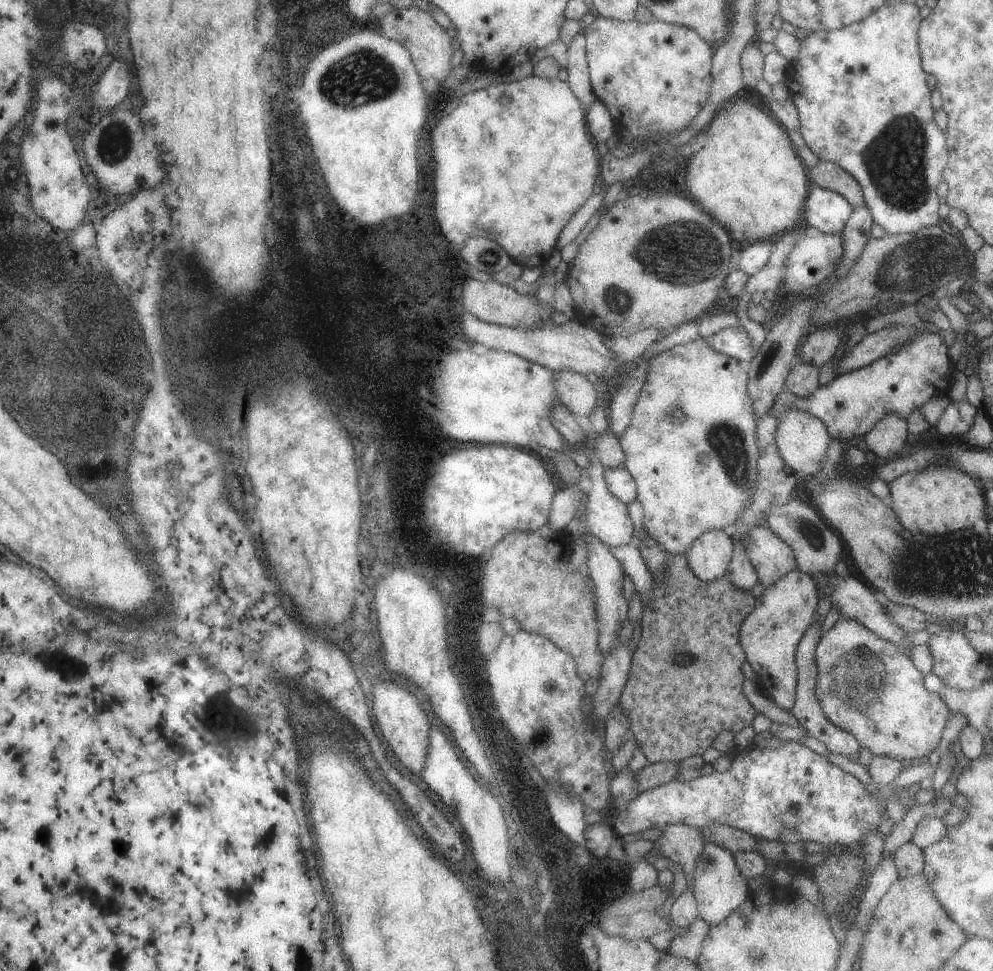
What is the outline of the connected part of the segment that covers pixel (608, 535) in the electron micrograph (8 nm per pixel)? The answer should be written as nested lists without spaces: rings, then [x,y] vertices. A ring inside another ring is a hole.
[[[589,456],[590,475],[586,476],[586,492],[588,494],[588,502],[586,502],[586,510],[582,516],[572,519],[572,522],[565,526],[568,532],[574,536],[582,536],[582,534],[590,534],[594,538],[598,538],[600,542],[610,547],[627,545],[633,539],[634,526],[628,514],[627,505],[612,496],[606,488],[606,480],[604,480],[604,466],[600,464],[600,460],[596,456]]]

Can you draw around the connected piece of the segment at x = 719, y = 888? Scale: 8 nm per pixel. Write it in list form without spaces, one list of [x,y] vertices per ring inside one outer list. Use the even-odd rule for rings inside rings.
[[[710,841],[705,842],[704,850],[696,860],[691,888],[697,902],[697,918],[704,920],[711,928],[723,922],[750,898],[747,882],[748,880],[738,871],[732,852]]]

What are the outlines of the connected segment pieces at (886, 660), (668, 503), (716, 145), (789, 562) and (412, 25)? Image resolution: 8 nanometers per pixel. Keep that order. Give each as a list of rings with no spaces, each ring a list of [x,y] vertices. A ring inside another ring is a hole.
[[[840,617],[839,622],[836,622],[836,624],[821,637],[815,651],[815,664],[817,667],[817,682],[815,683],[814,693],[819,701],[824,717],[833,726],[854,736],[854,739],[860,744],[861,748],[868,748],[874,757],[891,757],[898,761],[908,759],[912,762],[923,761],[927,759],[927,756],[933,751],[938,751],[937,747],[941,742],[941,735],[952,713],[941,700],[938,693],[929,692],[924,688],[923,679],[925,676],[916,669],[910,656],[904,654],[904,652],[893,643],[879,638],[874,632],[868,630],[868,628],[865,628],[856,620]]]
[[[702,337],[697,340],[678,344],[673,348],[666,349],[658,353],[652,364],[646,370],[647,379],[642,386],[642,390],[632,408],[632,414],[626,430],[620,434],[620,446],[624,451],[624,467],[636,483],[638,502],[642,505],[643,512],[640,517],[643,527],[646,528],[648,536],[670,555],[681,555],[685,553],[694,540],[707,530],[731,529],[738,514],[743,510],[744,504],[752,495],[755,486],[756,460],[759,456],[755,442],[755,417],[751,408],[751,401],[747,394],[747,372],[746,366],[728,356],[716,353],[706,346]],[[676,408],[680,412],[680,422],[670,420],[670,410]]]
[[[738,96],[725,102],[712,121],[704,128],[708,142],[698,154],[686,160],[686,188],[702,210],[716,216],[738,241],[758,241],[775,238],[786,230],[798,226],[801,210],[809,194],[808,169],[797,155],[796,147],[787,130],[780,125],[770,112],[746,102]]]
[[[766,525],[754,528],[745,542],[747,558],[764,587],[797,568],[792,548]]]
[[[412,6],[408,9],[395,9],[381,16],[379,21],[382,25],[382,33],[398,42],[411,55],[414,67],[422,79],[434,79],[438,81],[442,89],[442,83],[450,74],[452,68],[451,58],[454,51],[452,48],[453,38],[448,36],[446,27],[441,27],[434,21],[430,13],[423,12]]]

